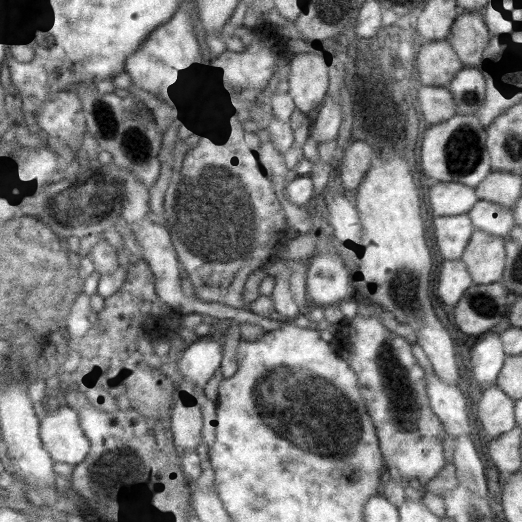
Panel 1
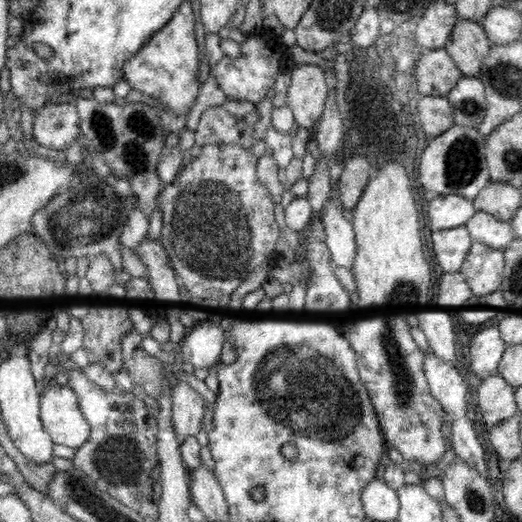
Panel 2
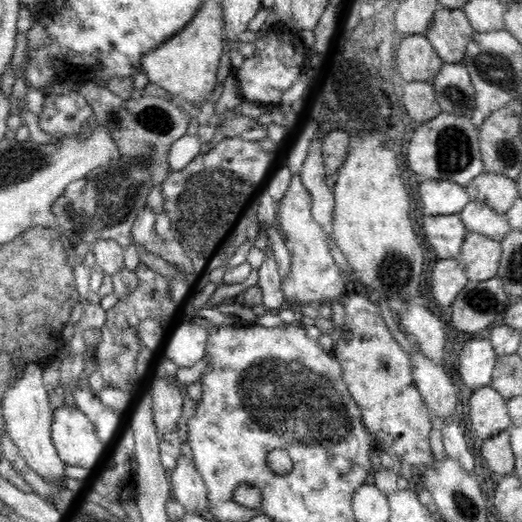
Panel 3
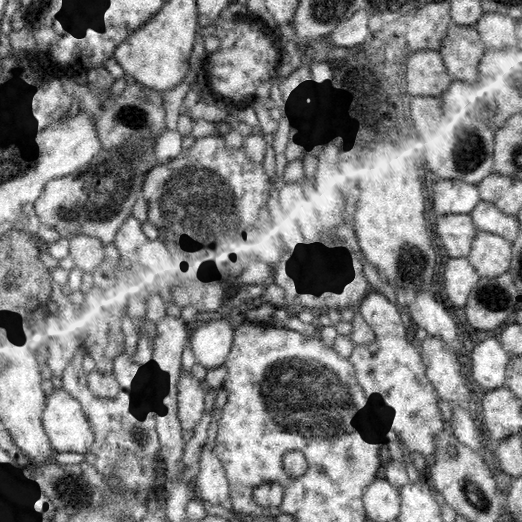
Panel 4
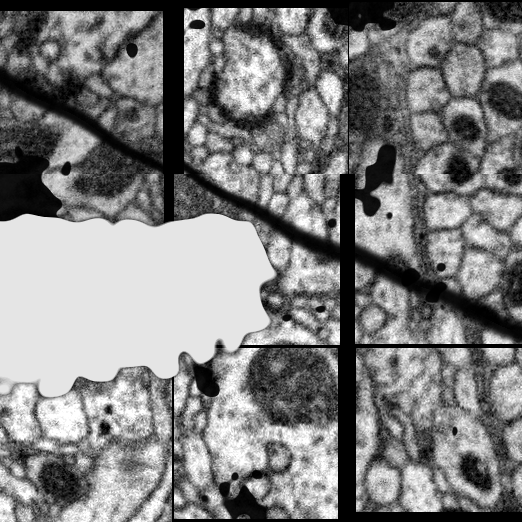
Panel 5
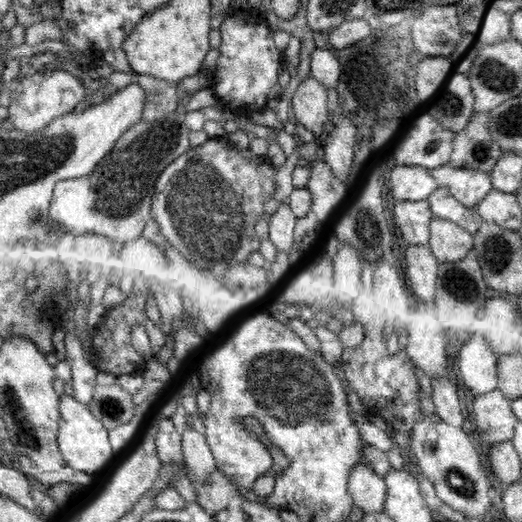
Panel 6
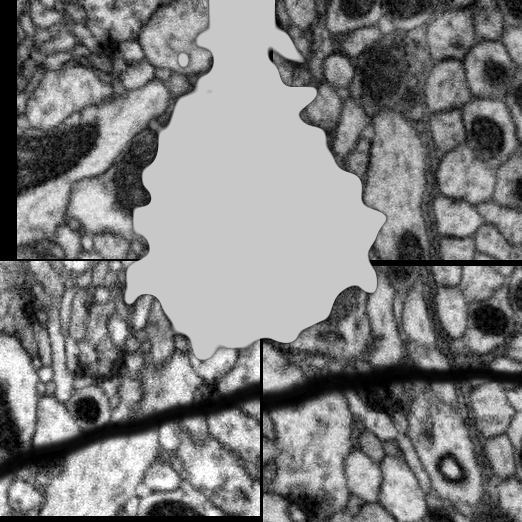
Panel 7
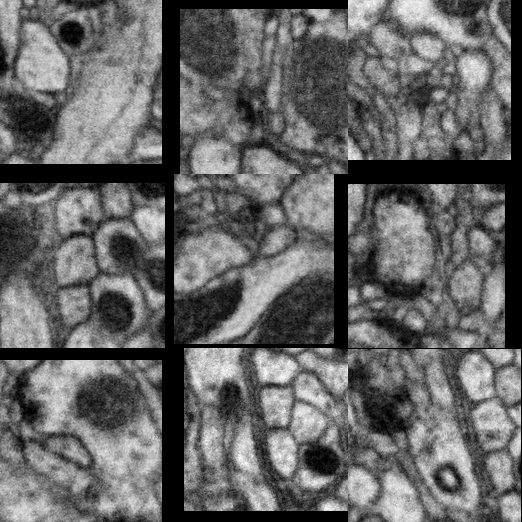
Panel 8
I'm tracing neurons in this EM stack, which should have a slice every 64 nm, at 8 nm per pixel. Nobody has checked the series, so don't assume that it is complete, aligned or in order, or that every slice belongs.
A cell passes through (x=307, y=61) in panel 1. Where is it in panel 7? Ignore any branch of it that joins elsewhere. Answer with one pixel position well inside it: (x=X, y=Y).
(x=324, y=106)

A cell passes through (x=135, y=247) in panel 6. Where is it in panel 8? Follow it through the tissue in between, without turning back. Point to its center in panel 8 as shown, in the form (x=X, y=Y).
(x=474, y=70)

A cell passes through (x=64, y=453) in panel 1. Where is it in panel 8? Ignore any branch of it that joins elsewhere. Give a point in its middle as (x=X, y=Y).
(x=42, y=65)

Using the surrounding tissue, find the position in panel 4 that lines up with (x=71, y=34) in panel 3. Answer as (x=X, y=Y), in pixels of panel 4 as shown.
(x=52, y=33)

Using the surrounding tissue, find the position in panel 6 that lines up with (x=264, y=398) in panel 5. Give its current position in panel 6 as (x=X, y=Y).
(x=263, y=403)

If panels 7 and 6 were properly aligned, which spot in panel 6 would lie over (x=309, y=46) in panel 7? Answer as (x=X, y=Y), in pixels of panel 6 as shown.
(x=293, y=40)

